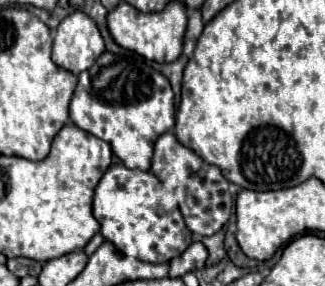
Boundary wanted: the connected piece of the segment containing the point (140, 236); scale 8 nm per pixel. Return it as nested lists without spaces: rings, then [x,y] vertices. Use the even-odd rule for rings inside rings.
[[[111,165],[95,189],[93,215],[101,225],[103,239],[113,243],[125,257],[139,261],[167,263],[179,257],[193,241],[179,205],[163,203],[163,185],[149,171]]]

